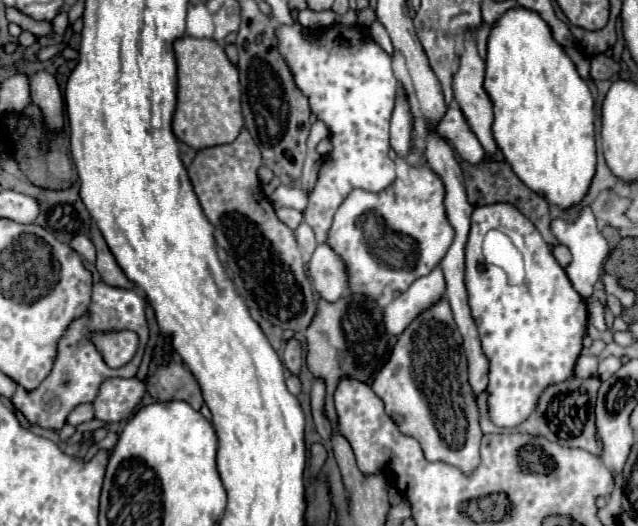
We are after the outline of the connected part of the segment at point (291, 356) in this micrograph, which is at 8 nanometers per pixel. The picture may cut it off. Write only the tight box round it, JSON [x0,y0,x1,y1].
[283,338,303,376]

